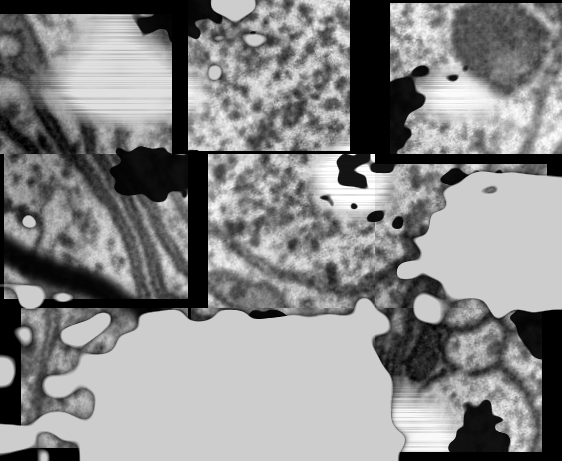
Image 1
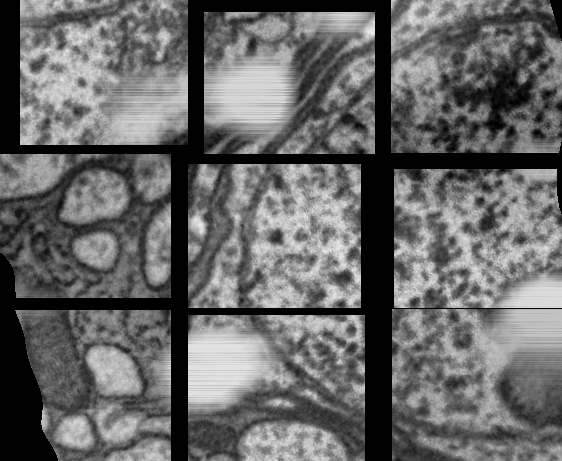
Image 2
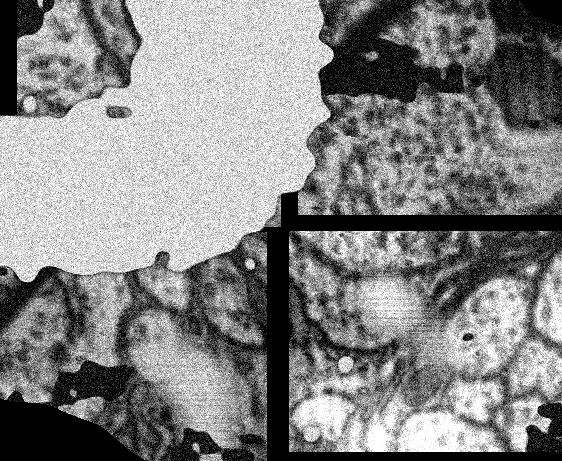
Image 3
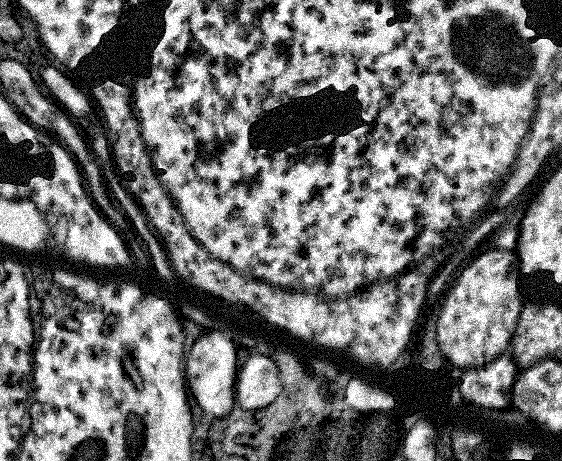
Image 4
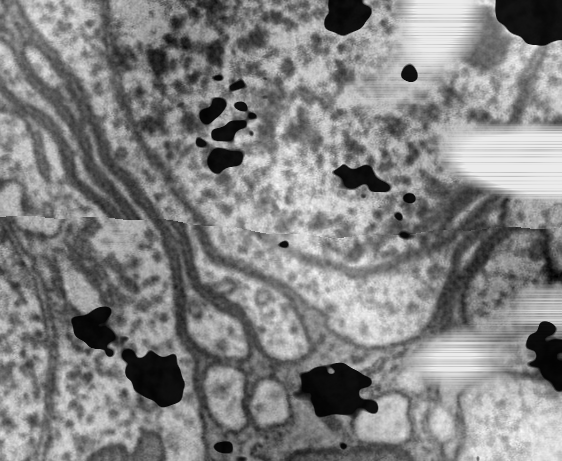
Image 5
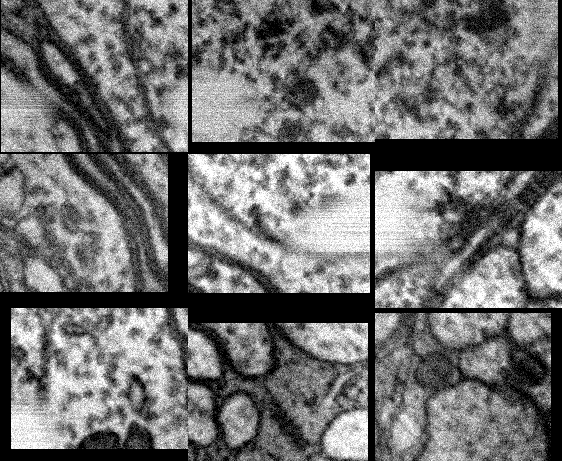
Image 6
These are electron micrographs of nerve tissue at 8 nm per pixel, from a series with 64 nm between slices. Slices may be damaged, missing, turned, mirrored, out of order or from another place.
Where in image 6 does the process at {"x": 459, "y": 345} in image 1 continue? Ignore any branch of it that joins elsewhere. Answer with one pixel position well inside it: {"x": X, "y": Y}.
{"x": 490, "y": 362}

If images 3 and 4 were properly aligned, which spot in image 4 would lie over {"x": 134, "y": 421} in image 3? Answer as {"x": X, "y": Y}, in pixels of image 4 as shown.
{"x": 220, "y": 458}

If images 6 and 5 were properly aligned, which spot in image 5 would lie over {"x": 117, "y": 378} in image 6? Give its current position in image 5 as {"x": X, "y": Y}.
{"x": 126, "y": 391}

